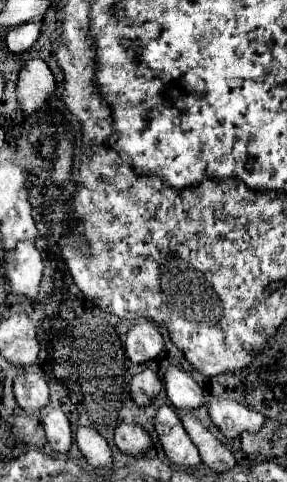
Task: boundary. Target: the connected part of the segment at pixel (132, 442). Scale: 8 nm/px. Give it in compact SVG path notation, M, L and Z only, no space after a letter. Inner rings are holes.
M120 423L114 431L114 443L122 453L138 455L144 453L152 447L152 439L140 425L130 425L130 423Z

